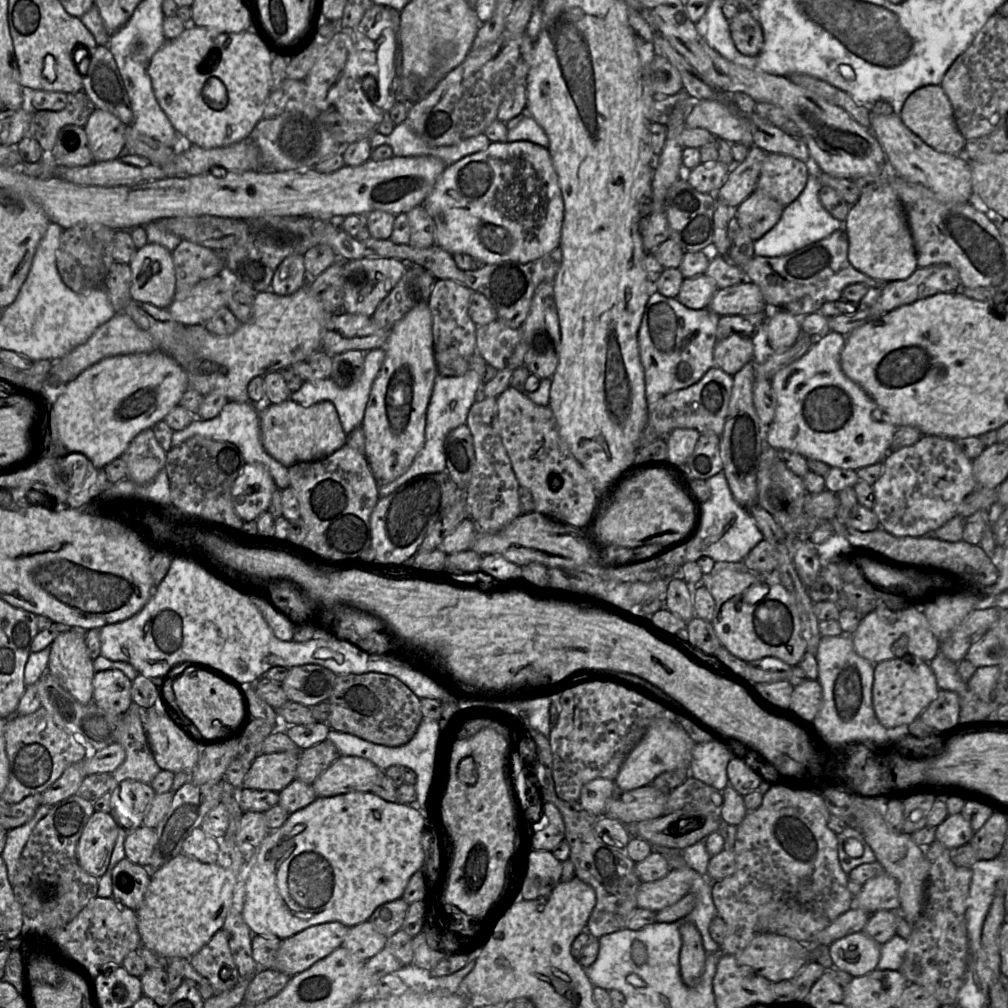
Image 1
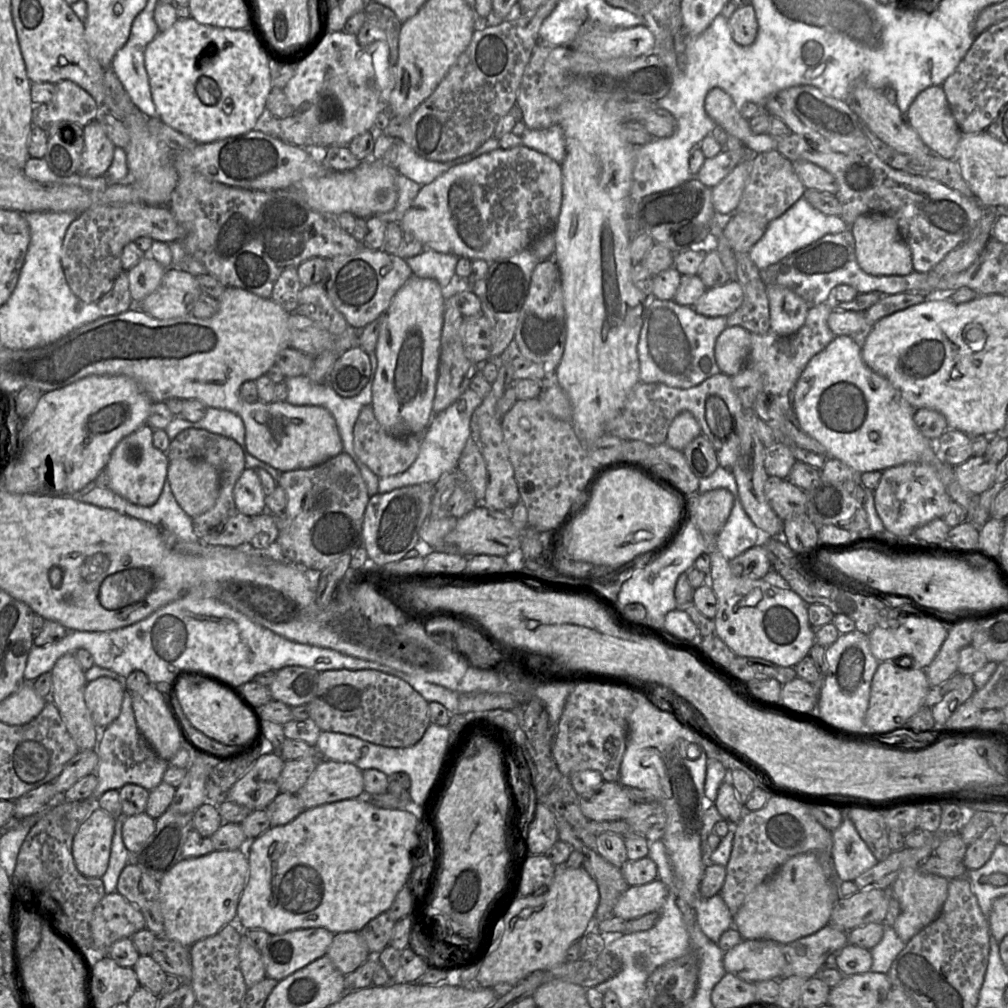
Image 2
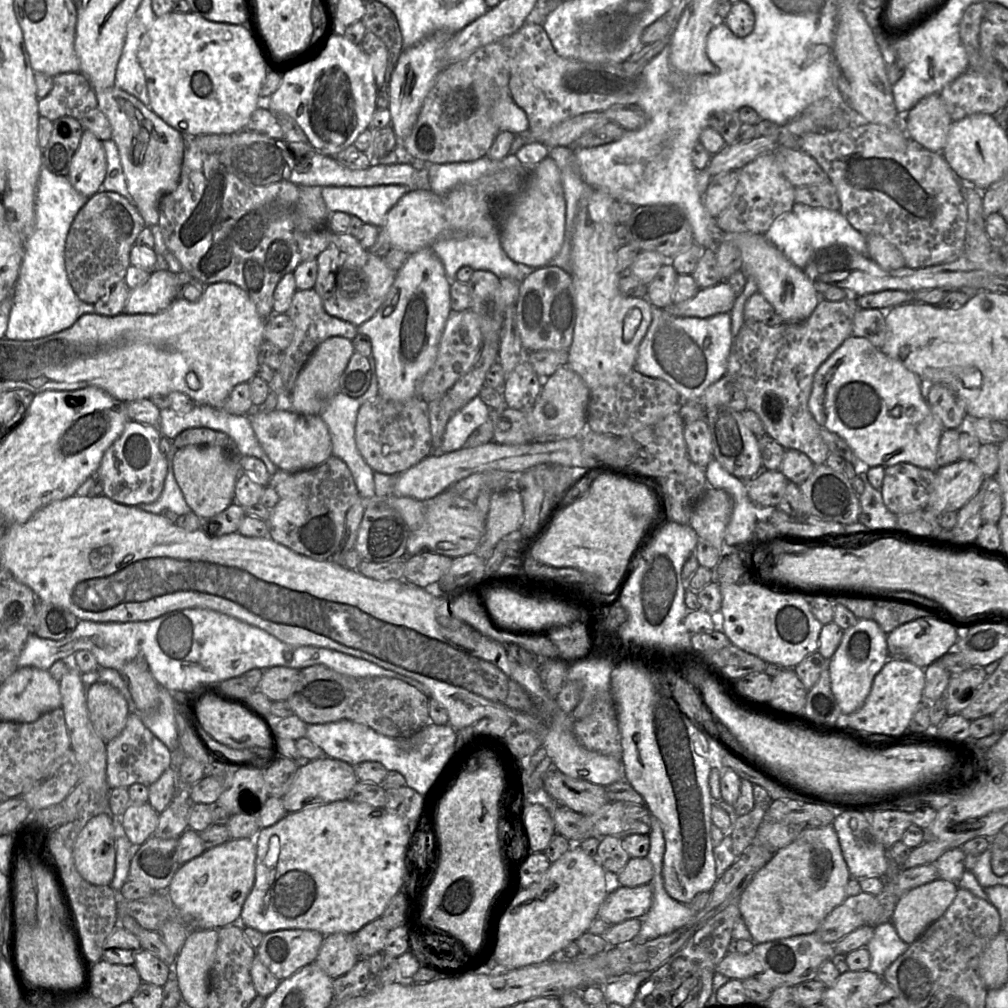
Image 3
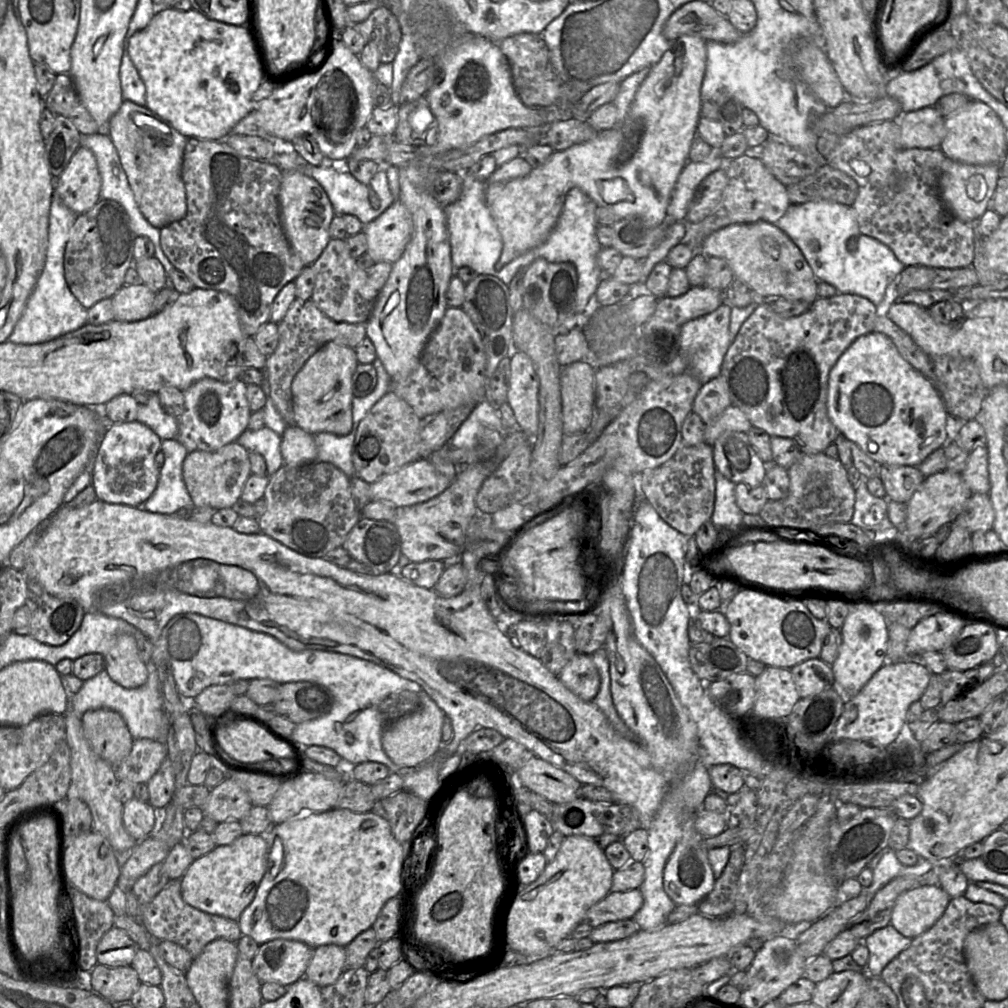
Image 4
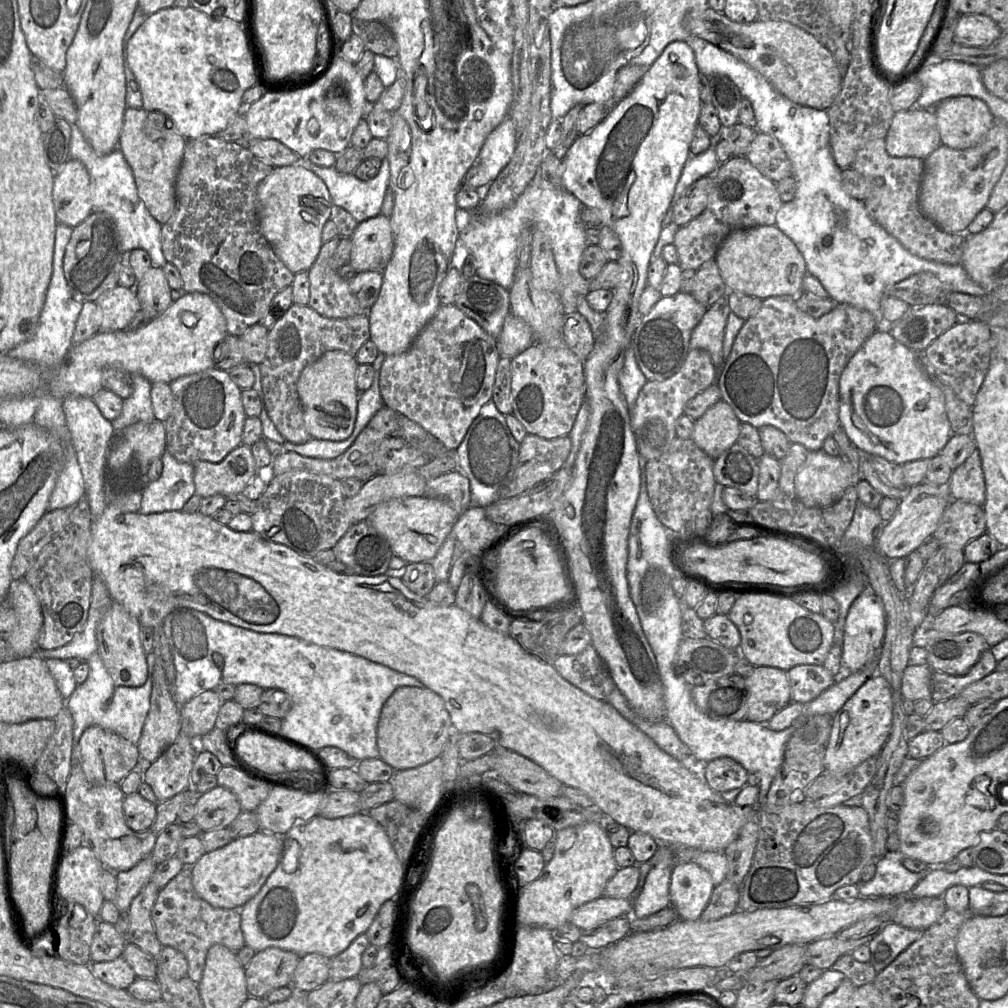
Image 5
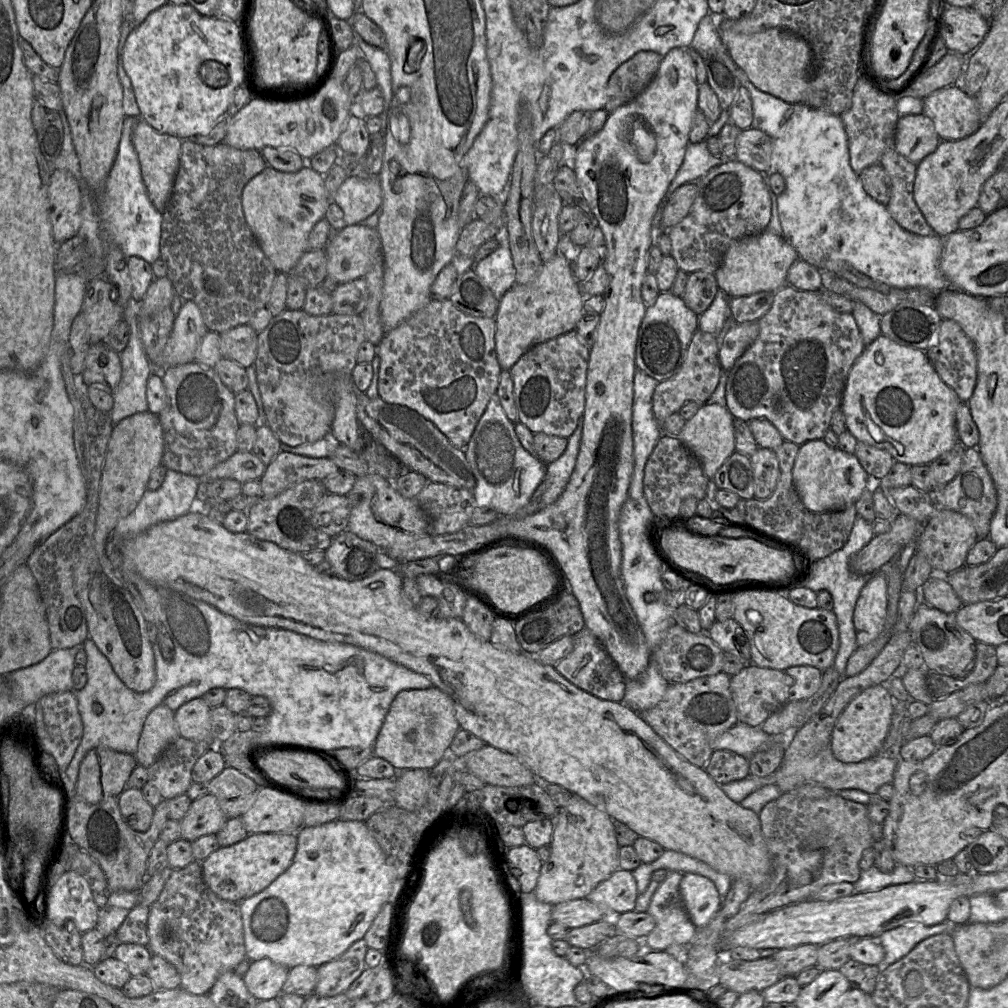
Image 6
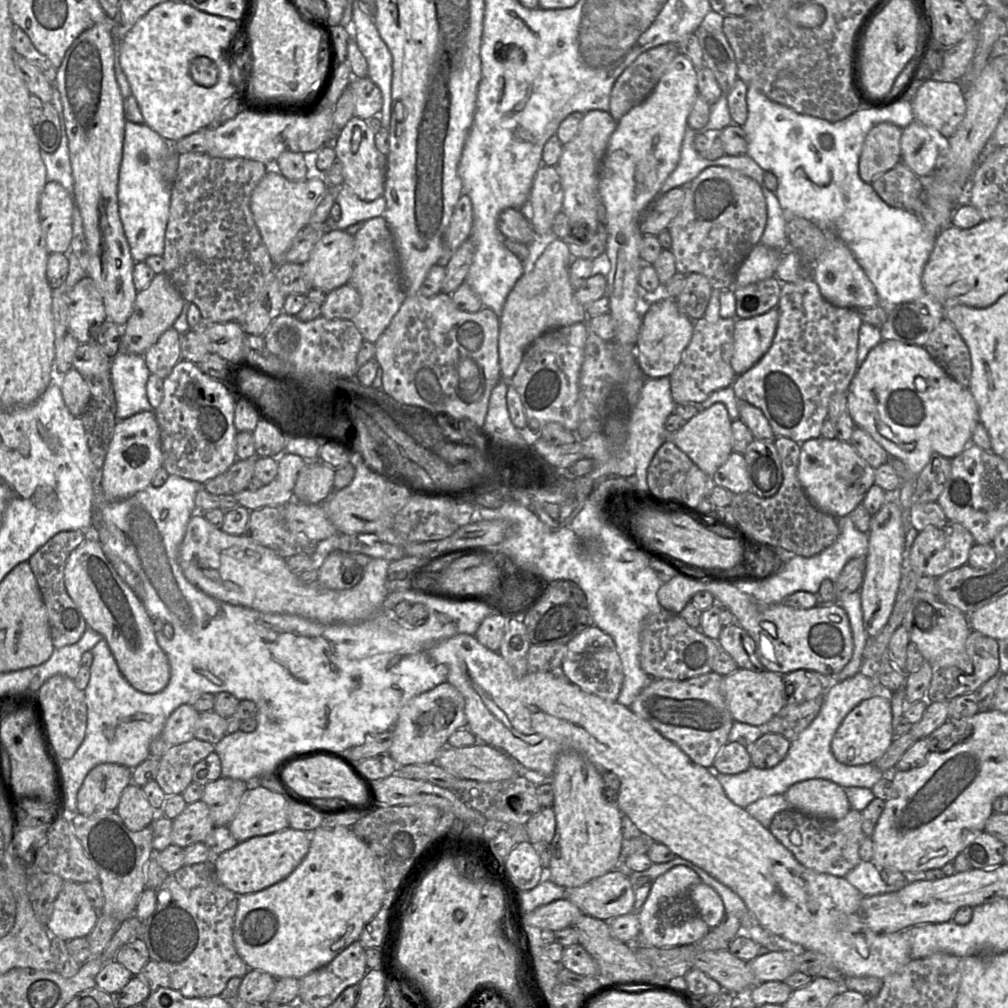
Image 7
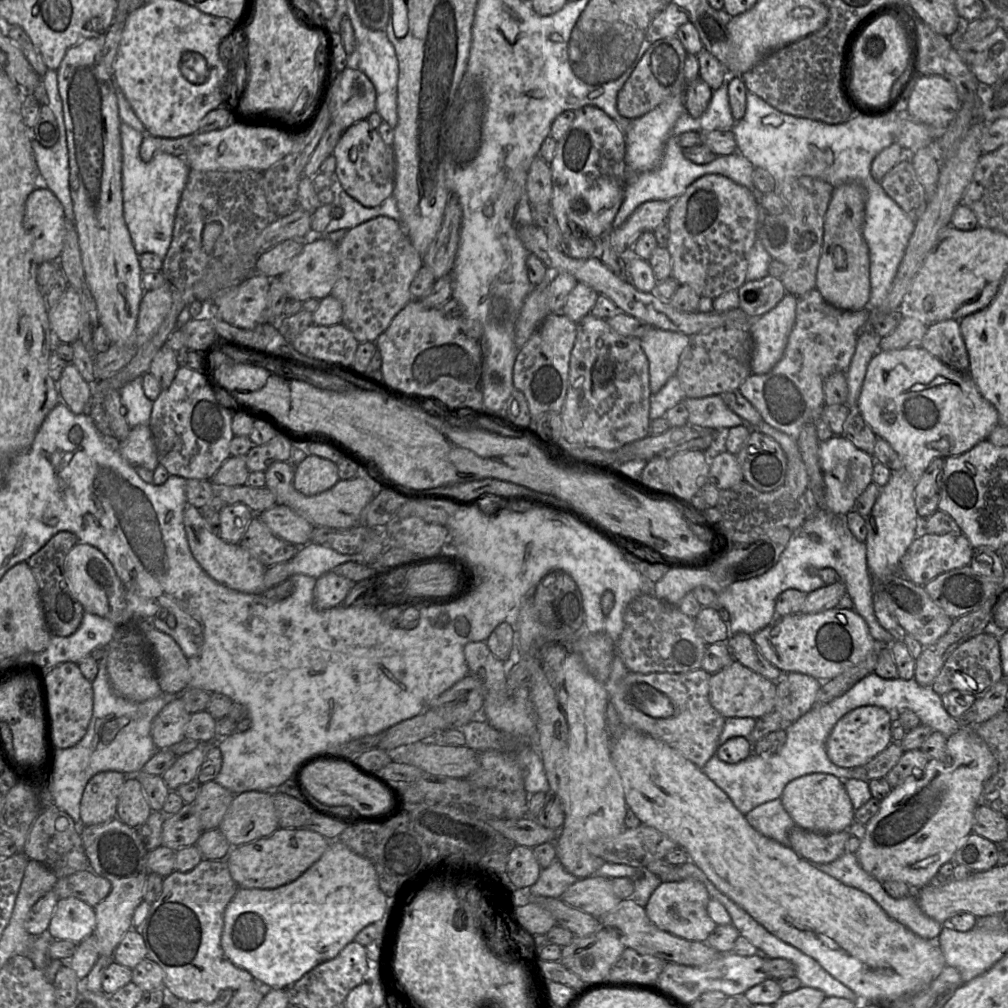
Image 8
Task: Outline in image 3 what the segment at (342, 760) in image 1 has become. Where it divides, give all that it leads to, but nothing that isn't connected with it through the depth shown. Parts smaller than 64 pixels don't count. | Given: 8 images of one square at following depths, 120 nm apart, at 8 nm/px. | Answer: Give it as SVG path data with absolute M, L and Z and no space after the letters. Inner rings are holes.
M328 756L310 760L298 768L289 791L282 797L283 805L287 812L291 813L314 805L344 800L358 781L354 767L347 762Z

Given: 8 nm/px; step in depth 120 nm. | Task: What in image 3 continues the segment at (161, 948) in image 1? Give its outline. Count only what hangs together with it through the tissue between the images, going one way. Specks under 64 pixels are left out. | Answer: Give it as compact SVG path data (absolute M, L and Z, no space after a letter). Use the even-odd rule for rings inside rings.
M254 838L230 839L179 866L166 890L191 930L220 929L240 921L243 904L255 881Z

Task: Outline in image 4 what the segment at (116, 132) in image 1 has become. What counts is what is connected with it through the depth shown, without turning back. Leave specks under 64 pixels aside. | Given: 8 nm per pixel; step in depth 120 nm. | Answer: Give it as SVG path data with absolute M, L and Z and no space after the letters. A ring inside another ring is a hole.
M80 146L59 178L54 194L76 215L89 211L101 199L101 175L94 153Z

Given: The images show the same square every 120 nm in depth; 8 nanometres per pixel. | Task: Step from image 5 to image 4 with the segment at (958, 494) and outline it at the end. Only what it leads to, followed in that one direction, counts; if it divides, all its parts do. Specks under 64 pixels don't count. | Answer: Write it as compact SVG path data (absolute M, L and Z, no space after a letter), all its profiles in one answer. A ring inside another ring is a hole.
M981 446L973 449L961 472L962 478L972 493L989 494L988 449Z

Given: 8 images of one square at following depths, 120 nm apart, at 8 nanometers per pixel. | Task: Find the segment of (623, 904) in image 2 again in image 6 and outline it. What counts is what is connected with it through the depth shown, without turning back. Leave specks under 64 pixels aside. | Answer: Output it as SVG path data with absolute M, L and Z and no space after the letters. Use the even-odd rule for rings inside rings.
M586 898L559 903L553 907L552 922L568 929L586 926L600 921L610 913L607 908Z

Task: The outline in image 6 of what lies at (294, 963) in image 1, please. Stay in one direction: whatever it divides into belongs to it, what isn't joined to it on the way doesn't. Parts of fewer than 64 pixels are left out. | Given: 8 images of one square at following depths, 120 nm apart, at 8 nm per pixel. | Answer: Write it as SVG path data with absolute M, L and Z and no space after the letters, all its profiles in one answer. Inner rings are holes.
M269 958L252 961L243 979L257 1000L276 998L287 980L290 968Z

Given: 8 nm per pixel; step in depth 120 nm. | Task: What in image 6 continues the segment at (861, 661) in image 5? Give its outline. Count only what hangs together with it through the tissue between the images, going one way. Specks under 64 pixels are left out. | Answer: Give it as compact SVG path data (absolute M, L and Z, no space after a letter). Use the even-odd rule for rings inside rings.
M876 572L859 594L853 615L858 647L876 639L884 628L887 613L887 588L885 573Z

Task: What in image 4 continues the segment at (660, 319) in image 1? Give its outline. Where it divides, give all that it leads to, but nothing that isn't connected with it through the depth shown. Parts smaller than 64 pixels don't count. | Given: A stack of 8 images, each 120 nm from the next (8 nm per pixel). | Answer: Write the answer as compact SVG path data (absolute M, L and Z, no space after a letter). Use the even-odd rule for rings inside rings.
M724 302L715 311L683 324L679 336L679 346L675 357L666 365L640 365L650 380L687 373L696 378L701 385L720 376L724 356L730 347L731 306Z

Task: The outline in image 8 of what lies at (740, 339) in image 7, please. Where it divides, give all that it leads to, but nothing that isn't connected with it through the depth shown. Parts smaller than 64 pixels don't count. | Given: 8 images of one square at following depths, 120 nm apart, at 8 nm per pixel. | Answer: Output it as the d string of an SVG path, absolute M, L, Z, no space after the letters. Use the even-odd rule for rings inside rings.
M787 293L773 309L750 321L748 328L754 342L752 374L766 374L781 360L795 324L797 299Z

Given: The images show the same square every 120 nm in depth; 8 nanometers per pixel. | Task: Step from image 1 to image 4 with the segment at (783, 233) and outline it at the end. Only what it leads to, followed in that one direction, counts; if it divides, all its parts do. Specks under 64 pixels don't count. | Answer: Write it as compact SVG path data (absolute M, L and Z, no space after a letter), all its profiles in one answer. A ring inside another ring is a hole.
M830 201L791 204L774 224L801 250L818 281L831 284L838 293L865 297L879 309L894 302L890 289L905 266L888 246L860 232L852 206Z

